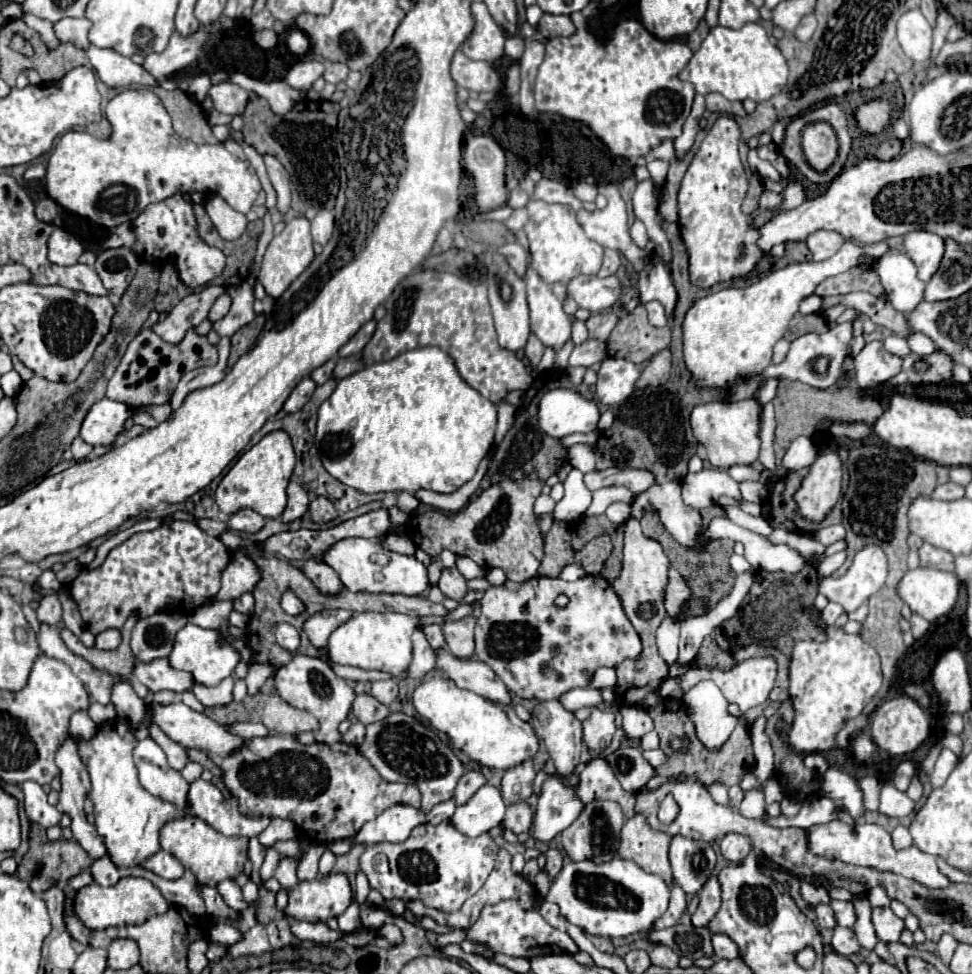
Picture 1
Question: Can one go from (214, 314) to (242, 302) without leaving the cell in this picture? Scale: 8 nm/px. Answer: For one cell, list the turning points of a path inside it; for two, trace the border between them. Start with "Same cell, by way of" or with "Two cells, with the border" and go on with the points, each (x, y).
Two cells, with the border (212, 322), (222, 319), (228, 313), (228, 310), (231, 308), (231, 299), (229, 298)

